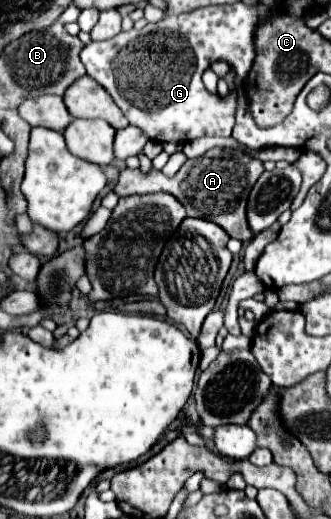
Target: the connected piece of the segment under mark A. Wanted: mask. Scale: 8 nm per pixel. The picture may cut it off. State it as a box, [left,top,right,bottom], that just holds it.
[114,147,264,243]

